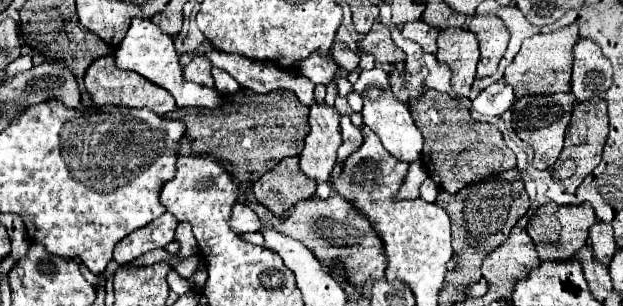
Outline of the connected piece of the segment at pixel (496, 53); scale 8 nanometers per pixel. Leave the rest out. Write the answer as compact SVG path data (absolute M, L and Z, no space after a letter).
M472 16L468 20L468 30L480 42L480 62L478 62L478 78L492 76L500 58L504 56L504 48L508 46L508 30L496 16Z

